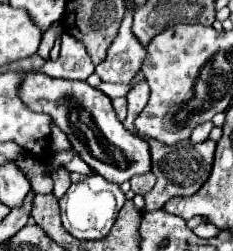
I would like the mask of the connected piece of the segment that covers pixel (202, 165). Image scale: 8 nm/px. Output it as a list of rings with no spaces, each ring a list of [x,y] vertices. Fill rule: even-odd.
[[[143,138],[151,146],[151,172],[157,176],[157,184],[153,190],[145,194],[145,208],[147,210],[159,210],[165,206],[167,200],[175,196],[191,196],[195,194],[209,178],[211,166],[213,166],[213,154],[215,154],[215,142],[207,140],[201,144],[193,144],[191,140],[179,142],[175,146],[167,146],[161,142],[155,142],[153,138]]]

